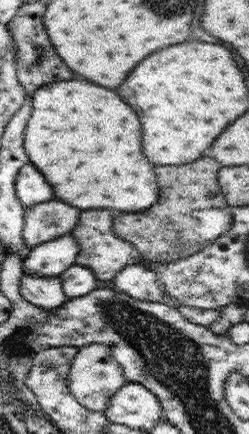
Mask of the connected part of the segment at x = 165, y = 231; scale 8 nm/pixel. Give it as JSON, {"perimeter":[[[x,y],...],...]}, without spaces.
{"perimeter":[[[213,157],[197,159],[179,167],[157,167],[159,199],[141,213],[113,211],[113,227],[121,239],[127,239],[145,259],[171,261],[186,258],[209,245],[233,226],[232,210],[217,183],[221,163]]]}

